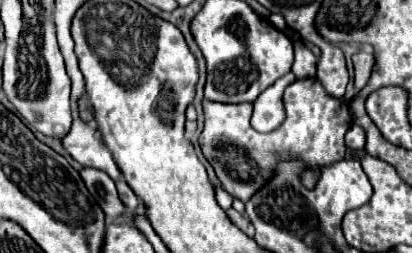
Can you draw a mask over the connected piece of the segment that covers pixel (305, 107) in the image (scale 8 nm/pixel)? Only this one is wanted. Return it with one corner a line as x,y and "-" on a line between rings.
317,78
295,80
284,91
286,116
281,126
273,132
261,134
251,126
253,104
223,104
203,100
205,128
199,136
201,150
211,162
221,186
241,202
247,202
257,190
261,190
277,174
277,166
283,160
301,160
305,170
301,182
305,188
313,188
321,176
323,166
331,166
345,158
343,136
351,128
351,114
347,102
329,98

